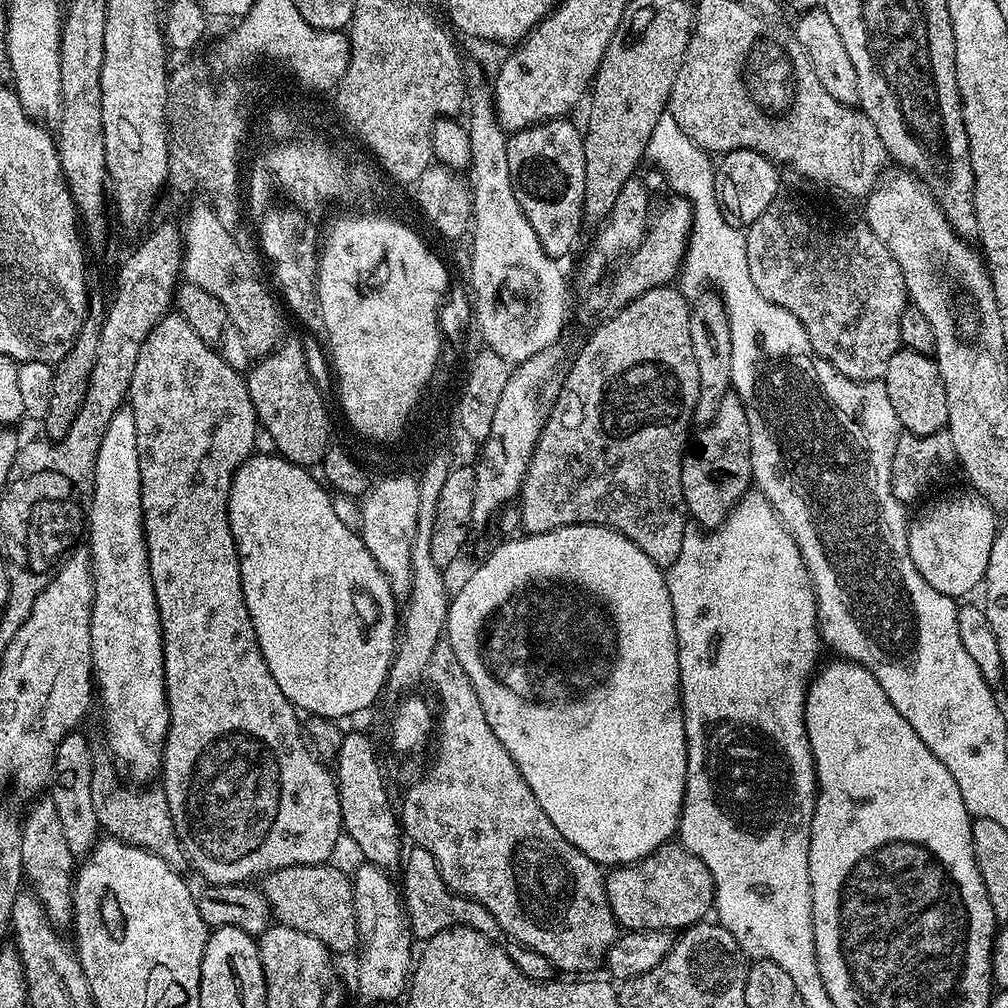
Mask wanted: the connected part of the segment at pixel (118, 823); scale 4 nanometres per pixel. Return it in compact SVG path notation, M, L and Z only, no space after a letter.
M93 763L90 795L94 802L94 814L98 814L101 829L113 840L121 840L123 844L145 848L150 854L166 861L171 868L183 869L186 864L184 851L174 830L174 822L170 818L170 806L166 802L163 787L149 787L144 790L149 790L149 792L144 792L139 796L136 793L139 791L135 787L123 788L119 779L121 780L121 777L116 771L115 764Z

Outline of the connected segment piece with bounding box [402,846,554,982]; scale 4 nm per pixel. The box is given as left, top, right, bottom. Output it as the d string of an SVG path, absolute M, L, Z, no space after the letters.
M419 846L409 847L402 861L403 872L402 899L404 910L408 914L408 927L412 929L413 937L417 941L426 942L430 938L434 938L434 934L447 928L457 926L473 928L486 934L486 938L498 941L504 953L514 962L514 966L518 966L518 970L522 974L526 974L526 978L541 982L553 979L554 969L550 958L542 958L542 954L538 954L533 948L527 948L522 942L502 935L498 926L498 918L494 918L494 914L490 914L490 910L486 910L486 906L482 906L482 902L469 900L467 896L462 896L459 892L451 892L448 889L446 882L440 876L440 871L430 854L430 850Z

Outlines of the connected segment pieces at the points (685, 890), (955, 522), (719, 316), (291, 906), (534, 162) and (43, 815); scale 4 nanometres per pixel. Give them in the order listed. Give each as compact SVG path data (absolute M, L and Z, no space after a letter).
M669 842L635 864L616 866L607 873L604 885L610 910L621 929L683 930L699 924L713 911L716 887L710 870L679 843Z
M967 491L930 505L921 516L913 515L908 525L908 549L914 570L938 594L953 598L971 597L968 595L983 585L986 566L990 566L990 546L994 546L998 527L997 512L975 491Z
M701 295L700 301L691 305L690 346L694 346L694 362L698 362L698 382L700 393L696 409L692 415L697 425L712 423L714 414L724 396L729 395L732 383L732 343L730 342L730 322L724 309L724 301L719 295Z
M332 862L299 864L298 866L286 866L267 873L262 880L262 891L264 901L272 907L275 923L285 924L288 928L317 936L328 947L329 952L340 957L346 955L347 952L355 953L358 948L358 922L354 914L352 881L353 877L349 873L347 876L342 869L335 868Z
M568 118L546 120L523 128L521 132L511 133L506 150L514 198L518 198L522 214L526 214L526 222L534 226L534 234L538 234L538 242L542 242L542 250L553 258L561 258L575 246L580 227L586 223L584 138L581 129L575 128L570 121Z
M40 794L32 805L27 805L22 819L22 862L24 874L33 896L40 899L46 910L46 918L58 930L67 929L72 922L72 890L74 887L74 858L70 846L62 834L62 822L54 807L51 795Z

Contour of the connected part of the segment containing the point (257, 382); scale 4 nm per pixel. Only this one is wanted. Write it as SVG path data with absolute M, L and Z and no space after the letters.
M299 339L287 340L249 367L248 393L259 427L270 432L277 453L299 468L312 470L323 461L330 447L328 439L332 428L328 425L328 408L324 405L326 396L310 378L303 343Z

